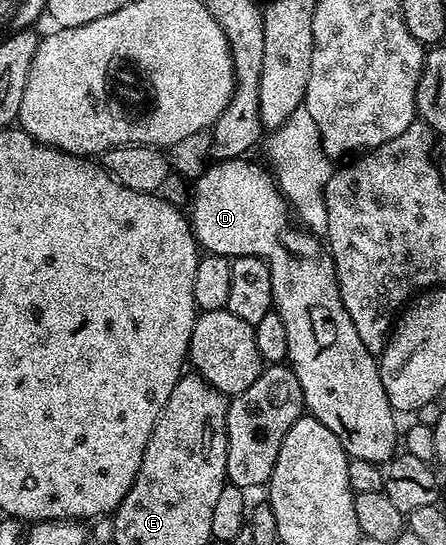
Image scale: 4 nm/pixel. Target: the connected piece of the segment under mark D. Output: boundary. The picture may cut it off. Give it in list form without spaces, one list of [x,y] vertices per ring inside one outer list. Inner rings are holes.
[[[243,157],[211,162],[203,175],[193,180],[194,200],[190,203],[188,218],[194,228],[194,240],[203,252],[211,255],[251,255],[266,260],[272,273],[273,310],[277,311],[280,321],[284,321],[284,329],[288,332],[286,357],[289,367],[296,373],[296,381],[300,381],[305,410],[336,433],[350,459],[385,465],[399,450],[400,427],[398,431],[398,423],[394,420],[396,412],[390,406],[388,393],[384,393],[378,359],[364,349],[364,341],[360,341],[356,325],[352,325],[352,317],[348,317],[348,309],[344,309],[329,250],[321,242],[318,244],[309,230],[295,226],[292,212],[273,175],[261,162],[249,163],[248,160]]]

